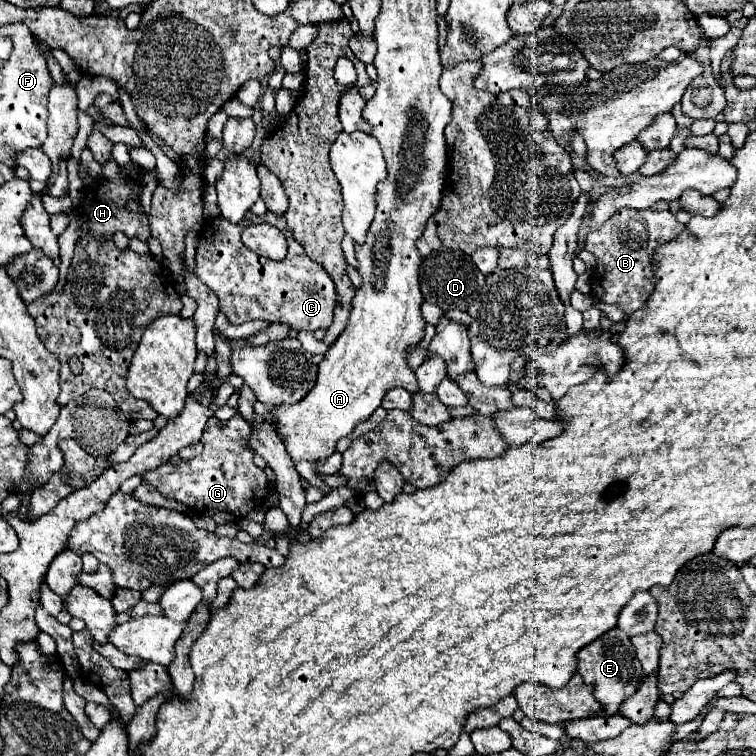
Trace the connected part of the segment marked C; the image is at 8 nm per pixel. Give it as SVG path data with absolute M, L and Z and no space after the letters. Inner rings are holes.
M266 212L264 216L248 214L244 218L244 222L240 222L240 226L232 226L230 222L224 222L224 218L208 220L200 232L200 242L198 242L198 250L196 250L196 274L220 298L220 310L226 314L230 324L244 324L248 320L268 320L268 322L288 324L296 330L312 330L312 332L316 328L328 328L332 324L332 310L334 310L334 302L336 302L336 290L334 290L332 278L328 278L328 274L322 266L316 266L316 262L312 262L304 254L304 248L300 246L300 242L294 240L292 232L288 230L286 220L276 218L272 212ZM260 222L276 226L286 236L288 254L284 260L274 262L270 258L262 258L262 256L250 252L242 244L242 240L240 240L242 230L250 224L260 224Z

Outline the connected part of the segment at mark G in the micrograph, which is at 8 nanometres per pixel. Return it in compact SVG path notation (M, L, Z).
M236 414L234 418L220 422L212 416L206 422L202 434L204 452L192 460L182 460L178 466L164 464L160 470L144 474L144 482L154 486L164 498L176 500L196 514L208 514L218 526L234 524L244 514L258 508L268 496L268 480L264 470L254 464L254 450L250 446L250 426Z

